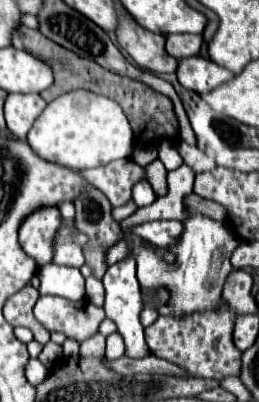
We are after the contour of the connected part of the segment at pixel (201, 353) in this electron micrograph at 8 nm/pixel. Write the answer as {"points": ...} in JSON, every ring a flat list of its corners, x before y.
{"points":[[226,305,214,313,196,313,184,319,158,317,156,323,146,327,146,343,156,357,192,371,194,377,222,381,224,377,240,375,242,353,236,351,232,343,232,319,236,319,236,315]]}

